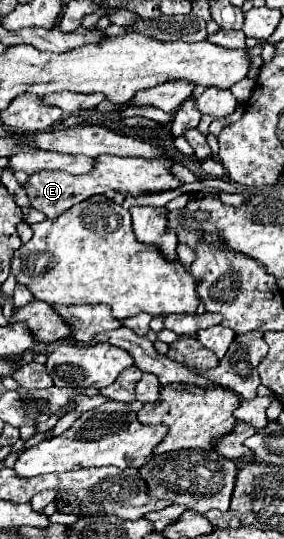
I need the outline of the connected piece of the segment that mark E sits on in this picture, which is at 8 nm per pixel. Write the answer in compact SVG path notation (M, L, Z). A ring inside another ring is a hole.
M99 155L95 157L95 165L89 173L83 175L69 175L65 171L37 171L29 175L27 185L23 187L33 209L45 213L49 219L57 217L65 209L81 203L83 199L107 191L119 191L123 195L141 195L153 191L167 191L177 189L181 181L171 175L169 161L141 161L137 157L115 157L115 155Z

